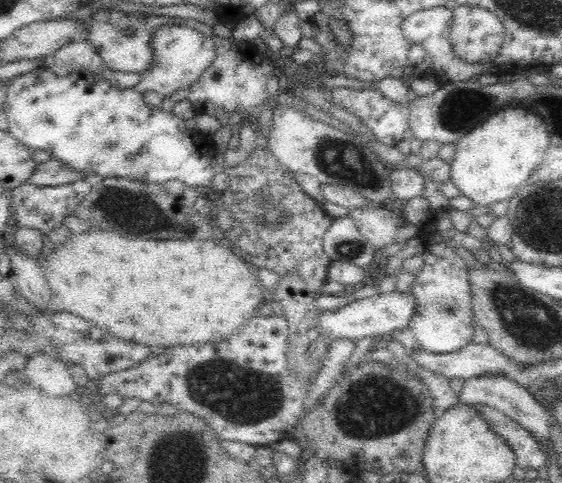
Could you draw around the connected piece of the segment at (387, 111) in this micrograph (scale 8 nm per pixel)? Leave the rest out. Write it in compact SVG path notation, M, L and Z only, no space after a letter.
M334 87L330 88L330 91L334 105L340 105L340 107L360 118L361 122L370 128L376 136L376 140L380 143L387 146L397 146L404 139L404 134L409 130L409 105L391 101L376 88L350 89L347 87Z

